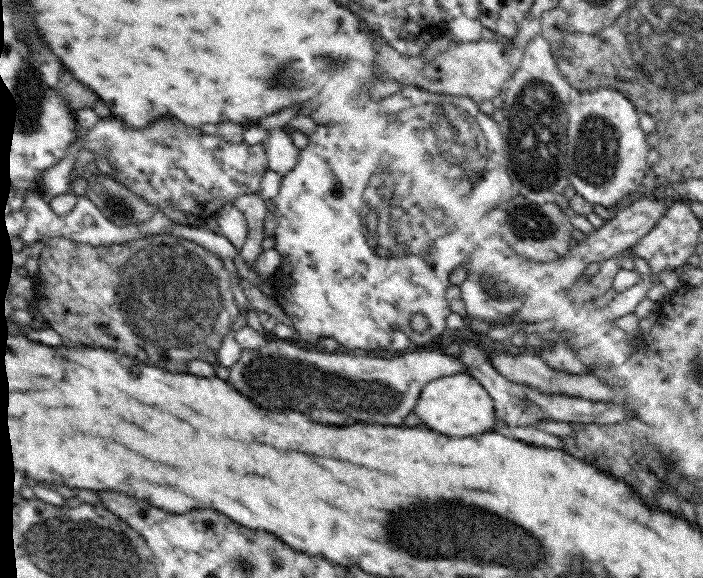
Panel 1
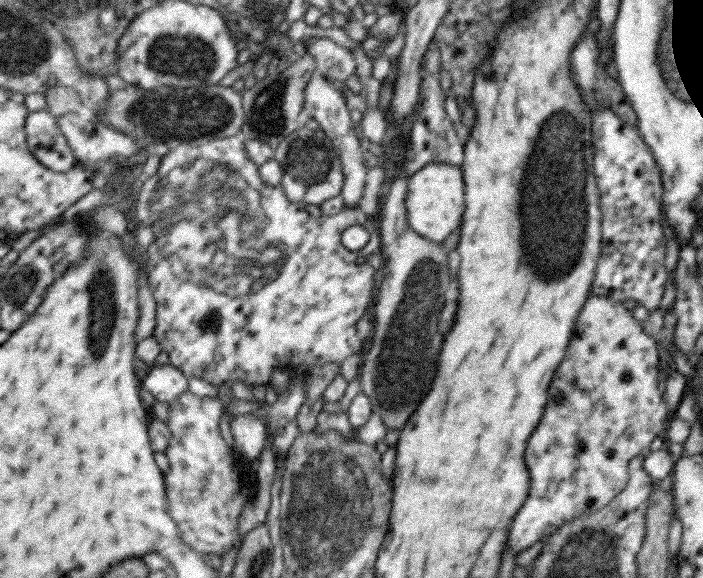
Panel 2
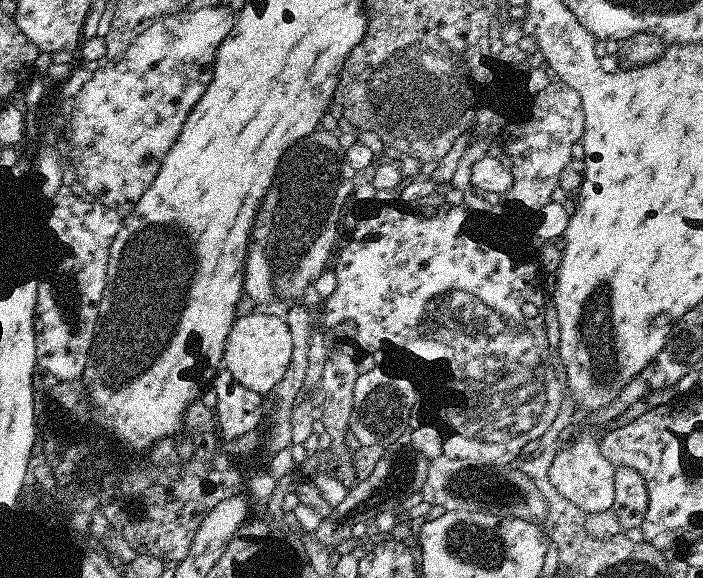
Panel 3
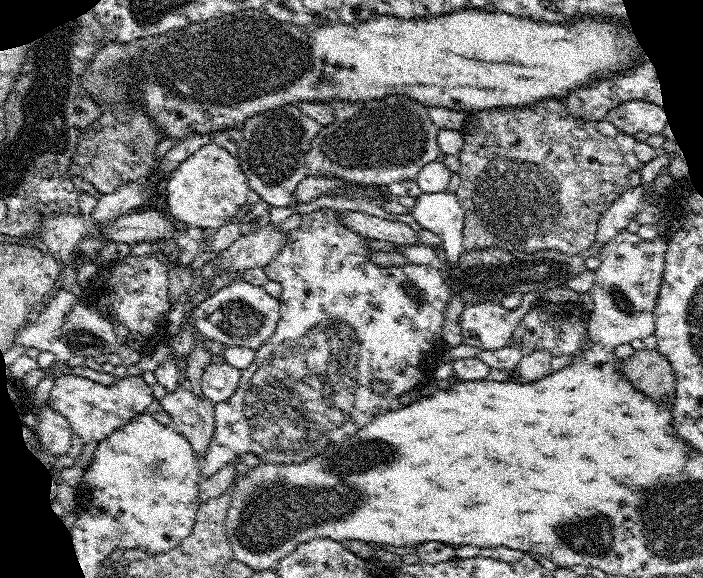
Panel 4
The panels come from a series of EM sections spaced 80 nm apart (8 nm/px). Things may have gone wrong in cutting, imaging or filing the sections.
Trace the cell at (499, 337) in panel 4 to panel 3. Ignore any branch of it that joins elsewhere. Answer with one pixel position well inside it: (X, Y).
(486, 173)

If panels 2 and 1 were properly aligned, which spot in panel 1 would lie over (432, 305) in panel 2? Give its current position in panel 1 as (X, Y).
(343, 407)

